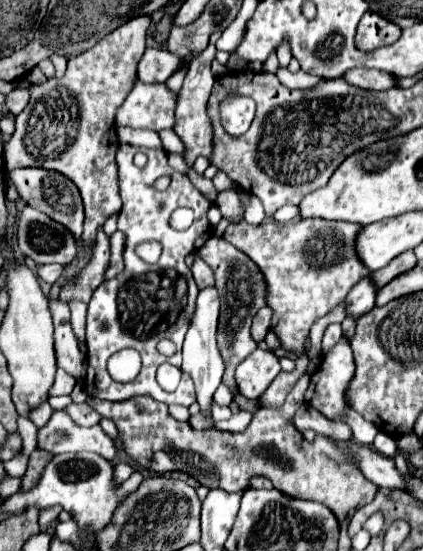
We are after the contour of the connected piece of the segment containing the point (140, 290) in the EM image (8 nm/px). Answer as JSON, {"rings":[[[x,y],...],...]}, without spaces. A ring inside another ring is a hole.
{"rings":[[[122,144],[116,162],[118,162],[118,176],[120,176],[120,196],[122,196],[122,210],[118,218],[118,230],[126,234],[126,250],[124,250],[124,272],[120,272],[112,280],[104,280],[92,294],[92,300],[88,304],[88,320],[86,320],[86,344],[88,344],[88,356],[86,356],[86,392],[94,398],[100,400],[110,400],[110,402],[126,402],[130,398],[140,398],[140,396],[150,396],[158,402],[164,404],[180,404],[180,406],[190,406],[196,402],[194,394],[194,382],[190,382],[190,374],[182,372],[182,380],[176,392],[168,394],[160,388],[156,382],[156,368],[164,362],[174,364],[180,368],[182,358],[182,342],[186,336],[186,330],[190,326],[190,318],[194,316],[194,306],[196,306],[196,296],[198,296],[198,286],[194,284],[190,268],[184,264],[184,258],[190,252],[196,252],[198,248],[204,246],[204,242],[212,236],[212,226],[208,220],[208,210],[212,202],[190,182],[188,176],[174,172],[168,166],[166,160],[166,150],[148,150],[148,148],[138,148],[130,144]],[[136,152],[144,152],[148,156],[146,168],[136,168],[132,158]],[[160,176],[170,176],[170,186],[164,192],[158,192],[154,188],[154,182]],[[176,208],[192,208],[194,214],[194,224],[178,232],[170,226],[170,214]],[[142,242],[158,242],[162,244],[162,254],[156,264],[144,262],[136,254],[136,246]],[[160,340],[172,340],[176,344],[176,354],[174,356],[162,356],[158,352],[158,342]],[[124,348],[134,348],[142,356],[142,370],[132,382],[114,382],[106,370],[106,360]]]}

